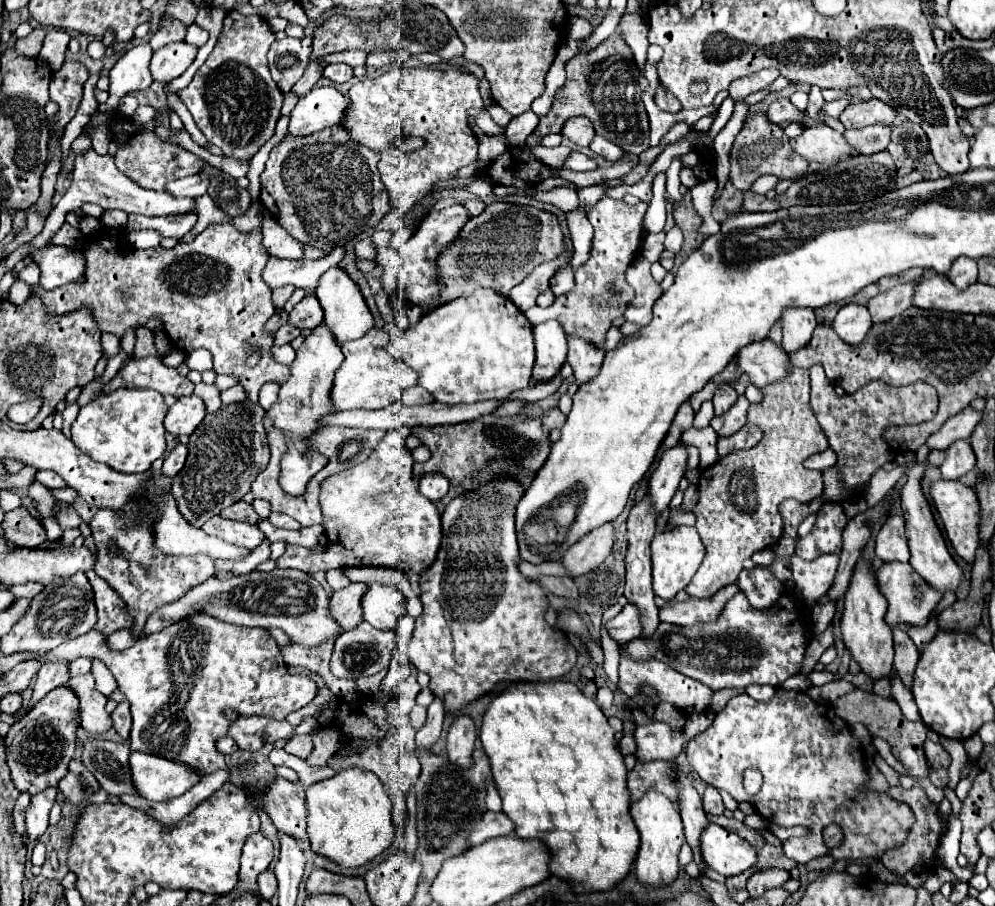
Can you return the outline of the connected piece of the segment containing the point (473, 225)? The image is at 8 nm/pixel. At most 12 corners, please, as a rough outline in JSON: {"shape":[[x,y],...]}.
{"shape":[[494,202],[438,260],[446,300],[508,296],[564,250],[556,216]]}

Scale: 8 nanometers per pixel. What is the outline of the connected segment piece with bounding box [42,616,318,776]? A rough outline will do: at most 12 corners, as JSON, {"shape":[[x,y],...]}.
{"shape":[[210,616],[94,656],[130,702],[132,750],[226,770],[222,710],[282,720],[318,686],[266,630]]}

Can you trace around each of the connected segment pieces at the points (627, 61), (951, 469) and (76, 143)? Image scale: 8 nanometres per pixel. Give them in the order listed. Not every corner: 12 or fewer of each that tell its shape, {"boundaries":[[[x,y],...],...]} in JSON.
{"boundaries":[[[608,38],[568,60],[532,146],[586,116],[640,156],[650,124],[630,46]],[[966,440],[948,448],[942,478],[958,480],[976,466]],[[82,133],[71,144],[74,153],[92,148],[90,137]]]}

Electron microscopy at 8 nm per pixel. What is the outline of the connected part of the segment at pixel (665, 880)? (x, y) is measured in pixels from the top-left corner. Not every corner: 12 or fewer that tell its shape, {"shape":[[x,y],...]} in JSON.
{"shape":[[650,790],[632,804],[638,880],[670,886],[686,842],[678,808]]}

